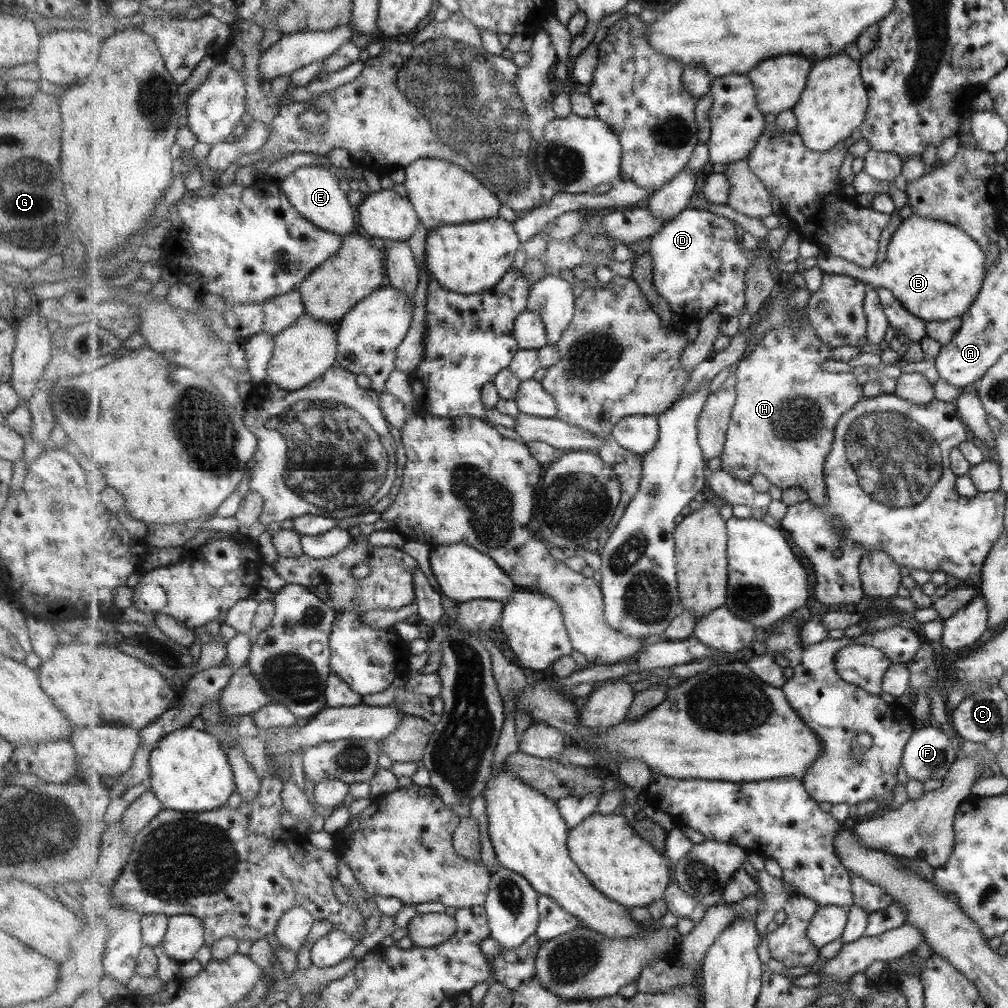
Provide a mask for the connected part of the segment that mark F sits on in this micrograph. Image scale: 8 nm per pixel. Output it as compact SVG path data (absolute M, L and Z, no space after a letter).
M929 723L913 733L904 748L901 768L908 780L942 779L959 758L939 725Z

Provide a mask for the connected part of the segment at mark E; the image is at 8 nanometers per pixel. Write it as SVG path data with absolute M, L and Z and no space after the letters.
M321 165L304 166L291 173L282 183L282 189L290 198L297 211L309 222L329 232L348 236L355 233L357 209L347 200L347 192L341 190L340 178Z

